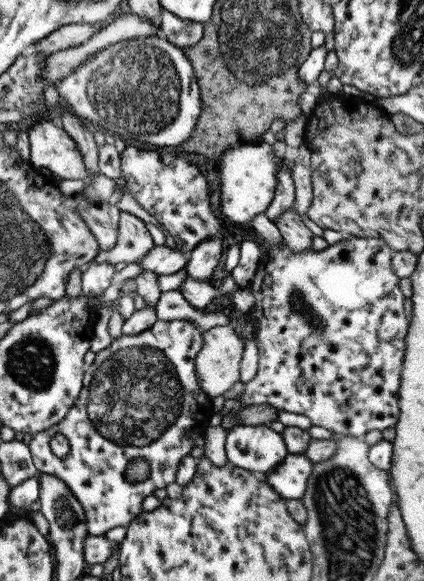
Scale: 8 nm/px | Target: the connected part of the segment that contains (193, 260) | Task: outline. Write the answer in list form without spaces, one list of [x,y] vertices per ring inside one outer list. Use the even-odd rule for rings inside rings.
[[[210,238],[206,242],[200,242],[187,255],[189,260],[186,270],[188,270],[189,276],[200,282],[209,282],[222,258],[222,240]]]

